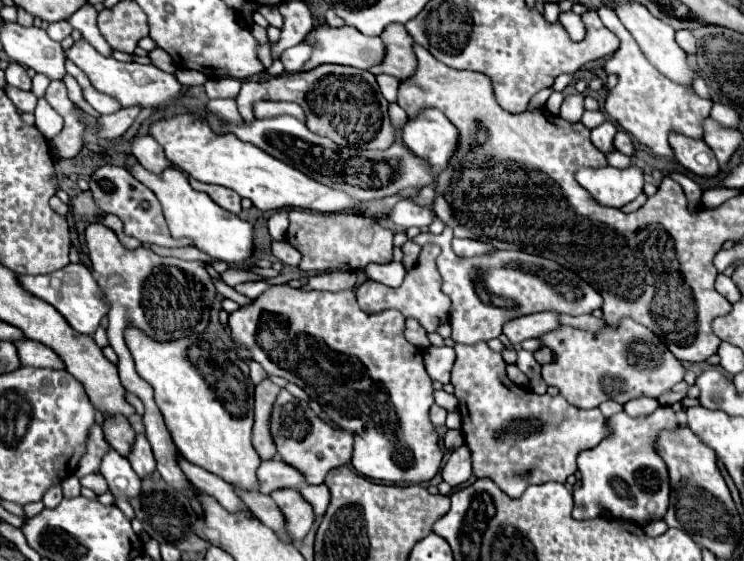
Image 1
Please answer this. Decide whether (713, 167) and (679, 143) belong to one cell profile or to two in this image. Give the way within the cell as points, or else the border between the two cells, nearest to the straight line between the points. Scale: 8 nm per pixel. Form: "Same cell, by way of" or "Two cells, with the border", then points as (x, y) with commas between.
Same cell, by way of (697, 168)

